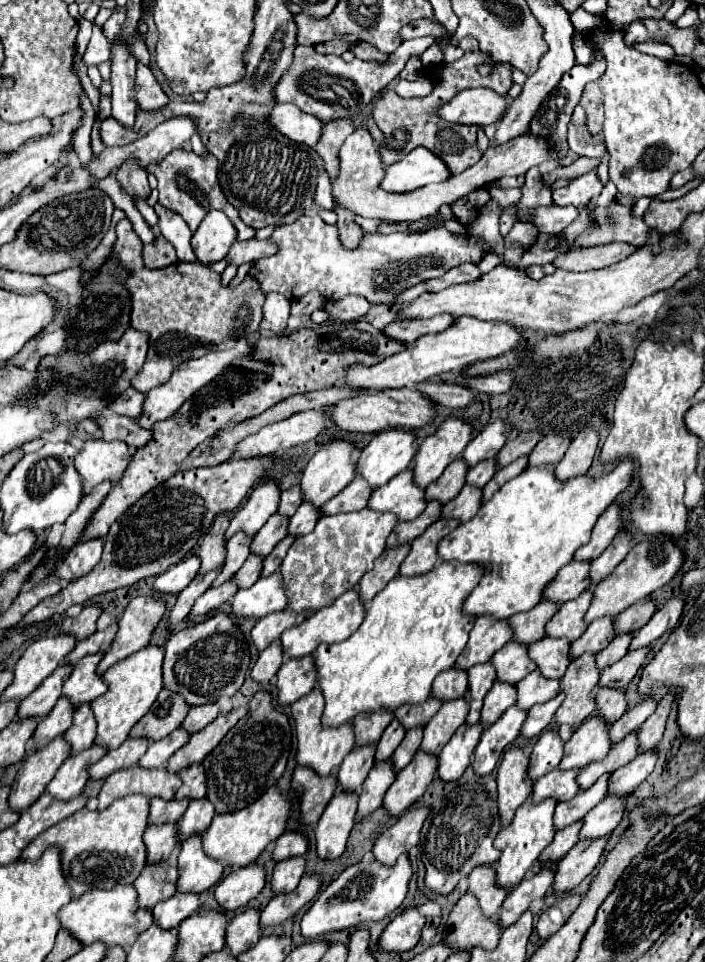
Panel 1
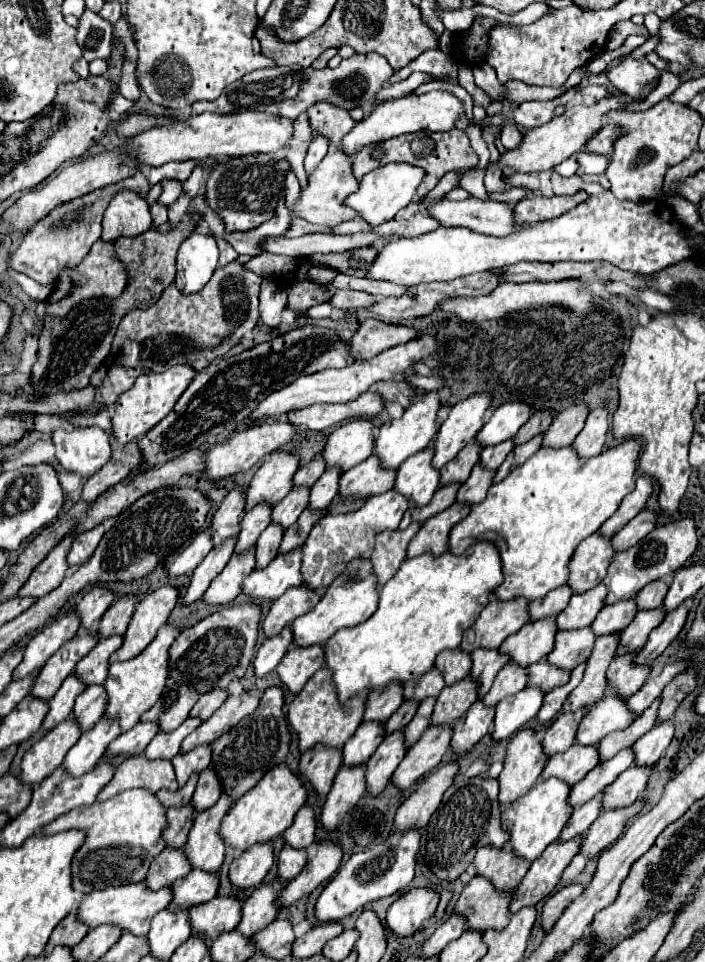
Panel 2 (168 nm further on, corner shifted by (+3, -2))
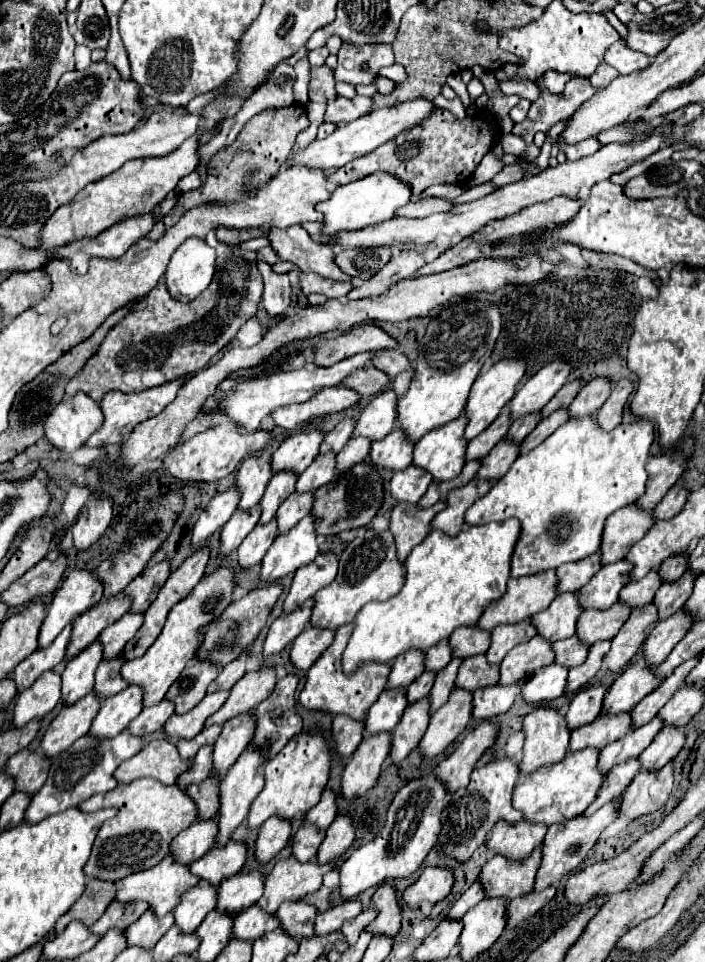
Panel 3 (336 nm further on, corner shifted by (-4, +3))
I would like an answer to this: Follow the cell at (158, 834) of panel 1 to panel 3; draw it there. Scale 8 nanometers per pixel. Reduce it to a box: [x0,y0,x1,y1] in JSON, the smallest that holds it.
[187,777,219,821]

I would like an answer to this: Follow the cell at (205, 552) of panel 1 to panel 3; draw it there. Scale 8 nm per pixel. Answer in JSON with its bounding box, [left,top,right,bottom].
[235,457,271,511]

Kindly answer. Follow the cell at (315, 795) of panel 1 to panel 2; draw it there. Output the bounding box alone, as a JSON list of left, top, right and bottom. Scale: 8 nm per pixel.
[300,744,342,796]

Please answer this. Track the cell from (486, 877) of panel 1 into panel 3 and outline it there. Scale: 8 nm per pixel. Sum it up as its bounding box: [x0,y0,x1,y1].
[485,819,545,861]

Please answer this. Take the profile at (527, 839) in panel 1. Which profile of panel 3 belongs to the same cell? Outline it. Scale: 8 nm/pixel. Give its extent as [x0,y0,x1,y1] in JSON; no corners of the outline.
[513,749,603,825]

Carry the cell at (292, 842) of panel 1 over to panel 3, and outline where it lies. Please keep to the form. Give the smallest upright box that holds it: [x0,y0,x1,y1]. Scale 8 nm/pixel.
[305,789,337,831]

